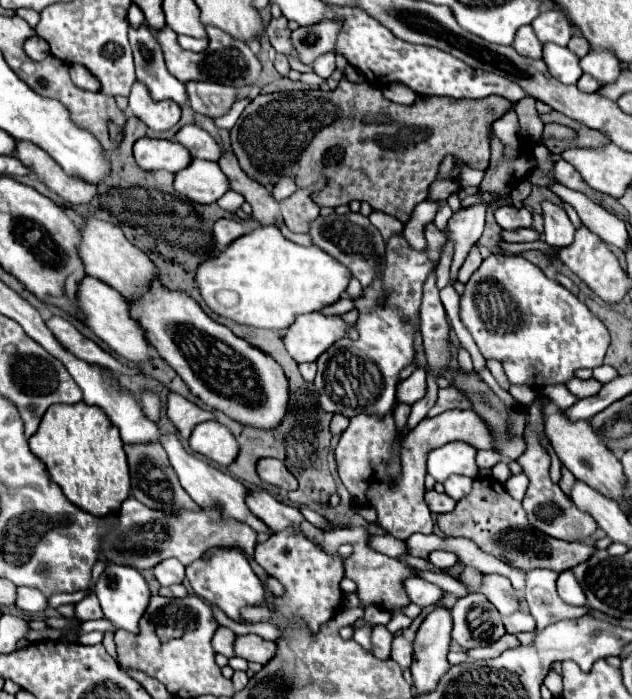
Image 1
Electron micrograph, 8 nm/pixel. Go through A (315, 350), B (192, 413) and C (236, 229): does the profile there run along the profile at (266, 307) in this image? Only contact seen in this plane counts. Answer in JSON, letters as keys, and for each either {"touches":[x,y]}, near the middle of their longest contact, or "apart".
{"A":{"touches":[301,314]},"B":"apart","C":{"touches":[235,240]}}

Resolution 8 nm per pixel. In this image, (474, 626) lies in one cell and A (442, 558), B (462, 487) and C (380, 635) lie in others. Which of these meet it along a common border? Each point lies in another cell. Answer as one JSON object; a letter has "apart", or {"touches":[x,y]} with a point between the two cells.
{"A":"apart","B":"apart","C":"apart"}

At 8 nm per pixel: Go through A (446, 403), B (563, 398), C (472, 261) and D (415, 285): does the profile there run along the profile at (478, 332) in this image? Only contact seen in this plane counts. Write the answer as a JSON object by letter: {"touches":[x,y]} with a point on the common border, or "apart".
{"A":"apart","B":{"touches":[552,384]},"C":{"touches":[474,271]},"D":"apart"}

